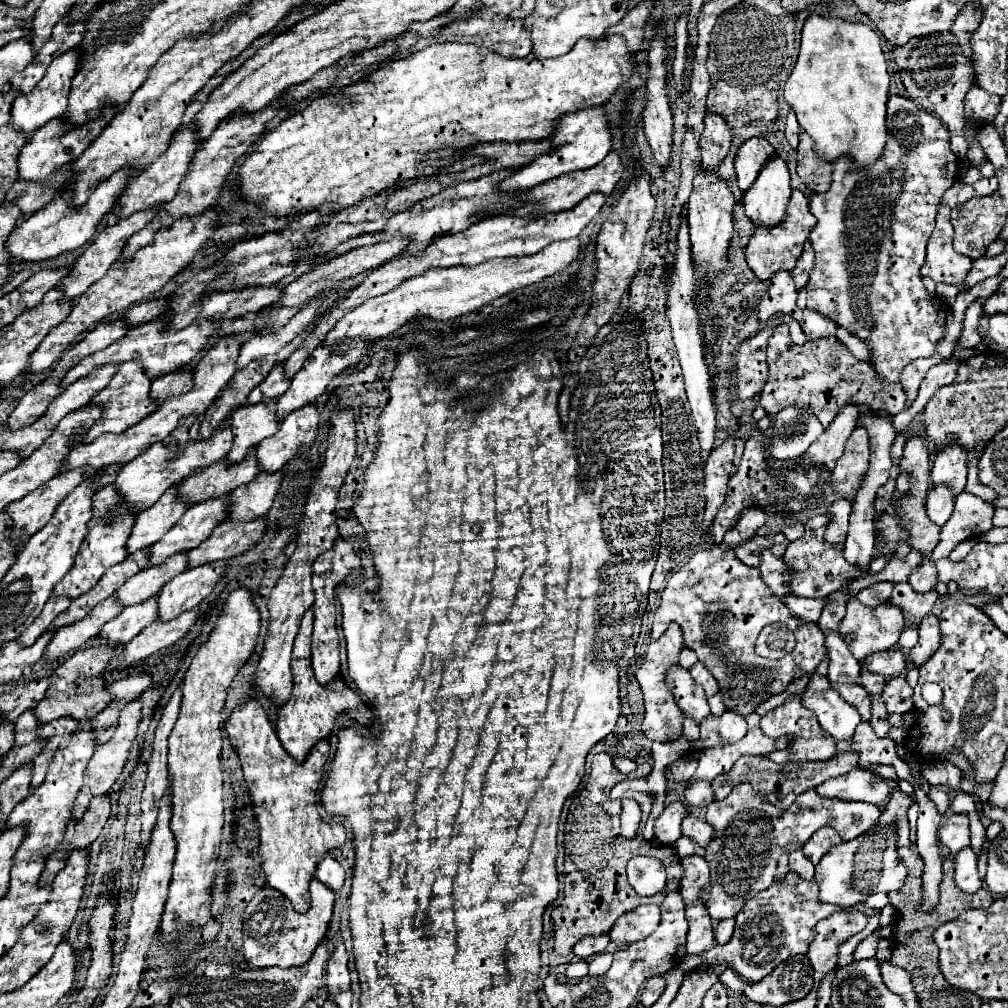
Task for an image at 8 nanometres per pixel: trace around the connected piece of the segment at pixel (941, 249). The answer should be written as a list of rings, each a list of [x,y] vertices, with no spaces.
[[[940,203],[938,217],[936,217],[936,229],[928,239],[928,257],[922,265],[920,273],[922,277],[930,277],[932,281],[952,283],[958,285],[966,279],[966,273],[972,267],[970,257],[958,255],[952,249],[952,223],[950,223],[950,207]]]

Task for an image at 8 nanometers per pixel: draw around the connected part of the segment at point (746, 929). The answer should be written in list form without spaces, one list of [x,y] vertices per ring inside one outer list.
[[[786,873],[784,879],[774,881],[770,889],[758,893],[736,917],[734,937],[726,945],[716,945],[708,955],[710,965],[726,965],[736,971],[748,983],[756,983],[764,979],[778,963],[786,961],[792,955],[806,953],[808,943],[814,935],[814,925],[830,917],[832,913],[842,911],[838,905],[828,905],[818,899],[818,885],[816,881],[806,881],[798,877],[798,873]]]

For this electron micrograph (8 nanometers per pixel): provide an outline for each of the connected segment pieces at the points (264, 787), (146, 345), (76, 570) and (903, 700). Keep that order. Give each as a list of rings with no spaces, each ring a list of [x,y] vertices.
[[[250,699],[234,707],[226,721],[228,737],[240,757],[244,779],[252,799],[254,825],[260,839],[260,861],[266,881],[272,889],[288,895],[294,909],[304,913],[310,907],[308,883],[314,877],[318,859],[346,841],[346,829],[334,819],[322,819],[318,813],[318,789],[323,780],[324,763],[328,759],[328,739],[318,741],[308,757],[300,763],[292,759],[280,745],[274,727],[258,699]]]
[[[154,319],[154,321],[148,321],[146,325],[138,325],[138,327],[128,329],[128,333],[122,339],[110,343],[104,351],[98,351],[96,355],[88,355],[84,361],[80,361],[78,365],[74,365],[66,373],[66,377],[62,379],[62,385],[68,387],[70,383],[78,381],[80,377],[90,375],[94,369],[100,369],[100,367],[106,367],[106,365],[122,365],[126,361],[142,363],[144,373],[150,379],[156,379],[160,375],[172,373],[172,371],[184,367],[186,363],[190,363],[190,359],[196,353],[200,353],[204,349],[206,341],[214,335],[214,323],[210,323],[208,319],[196,319],[186,329],[178,331],[178,333],[162,333],[162,323],[164,323],[162,319]]]
[[[106,485],[106,487],[98,489],[94,495],[94,503],[92,503],[92,519],[88,525],[90,527],[88,535],[84,537],[84,543],[82,543],[78,557],[74,559],[74,565],[68,571],[68,575],[62,581],[58,581],[58,585],[54,585],[54,595],[66,595],[70,599],[76,599],[78,595],[92,589],[108,567],[124,561],[128,557],[126,539],[130,535],[132,523],[134,523],[134,515],[130,511],[124,511],[118,505],[116,487]]]
[[[904,673],[886,681],[882,699],[888,707],[888,713],[908,713],[912,709],[912,687],[906,683]]]

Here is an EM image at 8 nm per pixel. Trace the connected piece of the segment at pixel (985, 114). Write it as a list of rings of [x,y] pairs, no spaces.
[[[972,85],[972,89],[966,93],[964,99],[964,113],[966,117],[978,121],[978,123],[992,123],[996,113],[1000,109],[1000,97],[990,95],[978,85]]]

